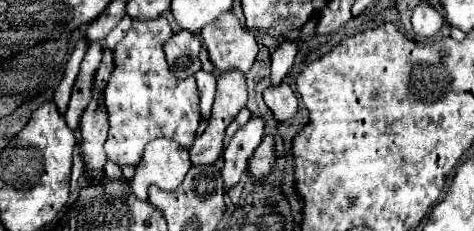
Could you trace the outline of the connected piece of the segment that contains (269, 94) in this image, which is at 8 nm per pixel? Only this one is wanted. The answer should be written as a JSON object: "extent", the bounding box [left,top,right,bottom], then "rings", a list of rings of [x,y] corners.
{"extent":[263,82,297,122],"rings":[[[285,82],[279,86],[269,86],[263,92],[263,98],[277,122],[291,120],[297,112],[297,98],[295,98],[293,90],[289,88],[289,84],[285,84]]]}

